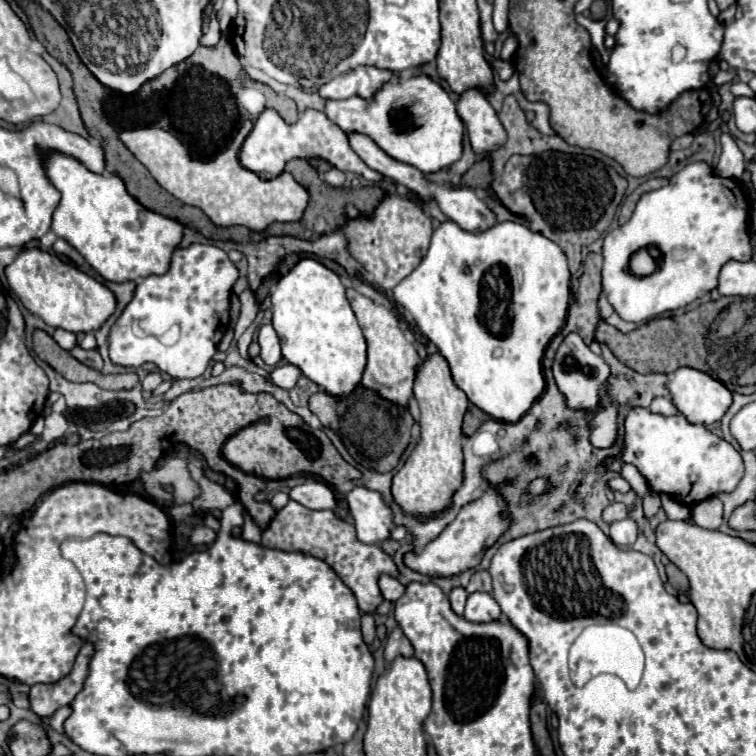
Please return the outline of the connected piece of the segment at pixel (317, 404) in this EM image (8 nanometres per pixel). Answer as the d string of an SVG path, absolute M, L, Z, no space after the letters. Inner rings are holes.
M362 385L348 397L336 397L320 389L310 397L310 411L320 419L324 427L338 431L338 437L344 441L348 453L366 469L378 473L392 471L398 465L400 455L408 447L412 425L408 409L380 397L372 389L364 389Z

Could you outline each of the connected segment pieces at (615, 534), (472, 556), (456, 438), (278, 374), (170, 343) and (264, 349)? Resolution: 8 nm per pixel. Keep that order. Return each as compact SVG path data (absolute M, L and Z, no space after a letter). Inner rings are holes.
M626 517L622 521L614 521L610 525L610 539L616 543L616 545L624 545L624 547L630 547L634 545L638 537L638 525L632 517Z
M490 487L484 491L484 495L478 501L472 501L460 509L456 519L436 537L430 541L424 551L420 553L406 553L404 561L410 569L428 575L428 577L448 577L462 573L470 567L476 567L482 561L482 555L488 547L496 543L496 539L508 529L508 517L502 515L504 511L504 499L498 497Z
M440 353L420 361L414 381L414 397L420 405L420 441L412 449L402 469L394 475L392 495L396 503L418 517L430 517L450 507L454 491L462 483L462 417L468 407L466 393L454 383L448 361Z
M284 363L270 373L270 381L282 389L292 389L300 377L302 377L302 371L292 363Z
M214 245L176 249L164 275L150 275L136 283L132 301L110 327L110 361L122 367L150 361L174 379L200 377L228 327L230 291L236 279L238 269L222 249Z
M264 325L258 333L258 343L260 343L260 357L266 365L270 367L276 367L282 359L282 353L280 353L280 341L278 341L278 335L274 331L272 325Z

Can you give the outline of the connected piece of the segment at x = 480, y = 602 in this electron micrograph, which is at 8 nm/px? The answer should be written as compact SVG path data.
M470 593L464 609L468 621L496 621L500 619L500 607L490 593Z

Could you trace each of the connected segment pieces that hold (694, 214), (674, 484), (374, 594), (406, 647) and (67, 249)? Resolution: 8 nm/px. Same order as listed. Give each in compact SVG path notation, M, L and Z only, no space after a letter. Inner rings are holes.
M692 163L686 165L674 177L670 177L668 185L644 193L630 221L624 223L622 227L616 227L604 237L602 291L606 293L608 303L624 321L642 323L642 321L650 321L660 313L682 309L692 301L708 295L710 291L716 289L716 279L722 265L726 265L728 261L750 261L752 255L754 249L750 245L750 235L748 235L748 203L738 183L734 179L716 177L708 163ZM638 249L650 249L656 257L658 269L648 277L634 277L628 271L630 255L636 253Z
M636 407L624 421L626 449L620 457L606 461L610 469L620 471L622 463L632 463L640 469L646 481L658 493L668 493L680 503L704 501L718 491L732 491L744 475L740 453L724 439L710 433L704 425L692 425L684 415L658 415Z
M290 499L286 507L276 511L270 525L262 531L262 545L282 551L302 551L326 561L338 573L338 577L354 591L358 607L364 613L374 613L376 607L384 601L378 587L378 577L380 575L398 577L398 567L392 555L384 553L378 545L360 543L356 539L354 525L336 517L334 511L314 511L300 505L294 499Z
M396 627L388 635L388 643L386 643L386 649L384 649L386 661L392 661L396 655L404 655L404 657L412 657L414 655L414 647L412 647L410 639L402 633L400 627Z
M56 239L56 243L54 243L52 249L54 249L58 255L64 255L64 257L68 257L70 261L74 261L76 267L84 267L84 265L86 265L84 257L82 257L70 243L66 243L64 239Z

